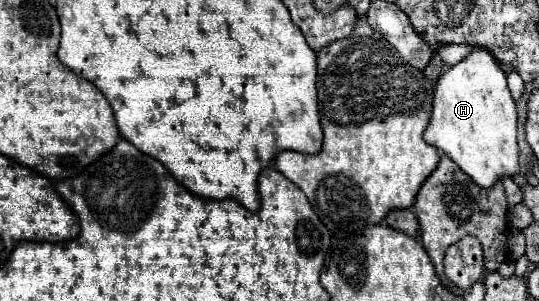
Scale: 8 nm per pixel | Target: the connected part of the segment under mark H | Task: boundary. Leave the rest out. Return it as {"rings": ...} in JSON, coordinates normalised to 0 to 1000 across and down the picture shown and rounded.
{"rings":[[[876,153],[872,179],[842,219],[831,219],[805,286],[805,339],[798,405],[787,432],[787,465],[835,518],[883,611],[909,625],[931,585],[954,585],[961,571],[961,478],[957,478],[957,352],[939,279],[939,246],[928,206],[905,159]]]}

